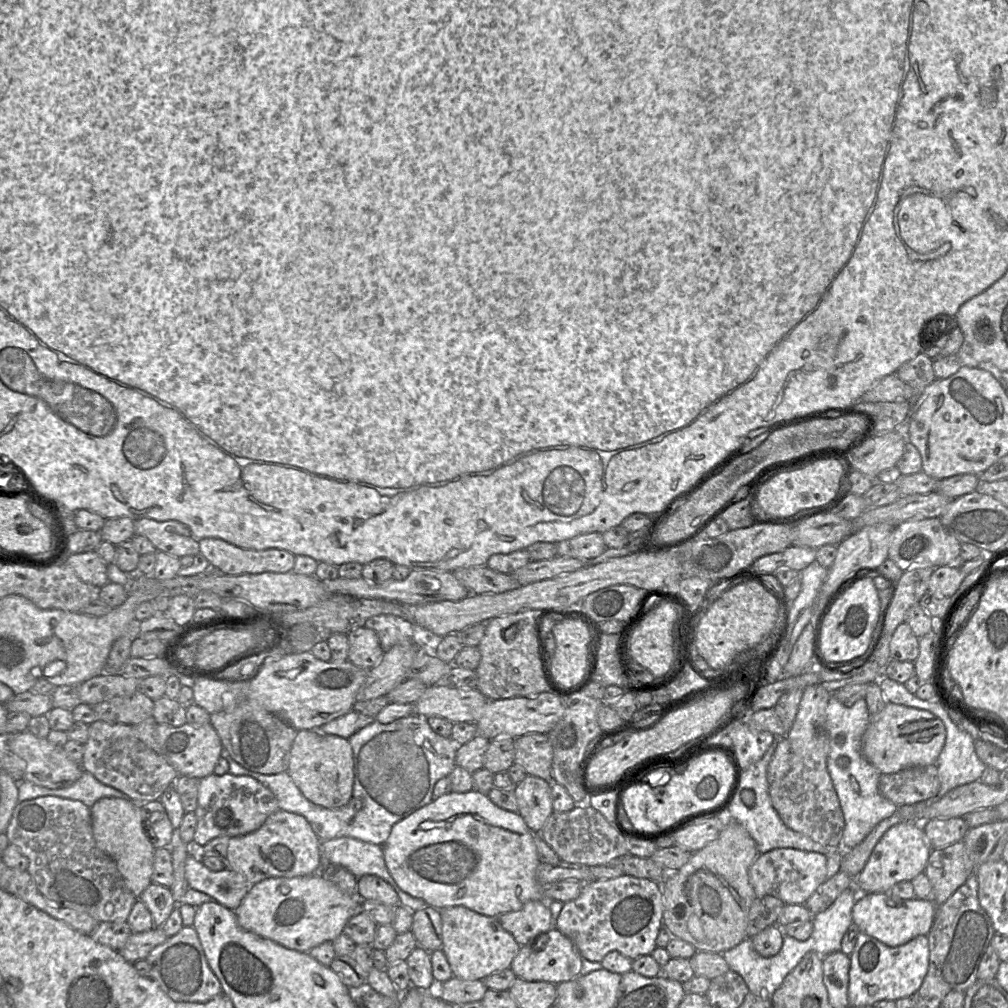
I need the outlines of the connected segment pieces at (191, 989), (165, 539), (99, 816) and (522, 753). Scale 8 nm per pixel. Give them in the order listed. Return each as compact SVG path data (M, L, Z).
M193 926L182 927L172 937L156 946L145 961L150 967L150 979L172 1000L205 1003L223 993L221 983L211 970Z
M141 518L134 521L134 534L146 537L156 551L181 558L195 556L199 552L199 540L192 535L182 535L167 529L167 521Z
M102 798L90 809L97 847L116 863L126 886L136 898L152 883L155 849L145 835L140 806L129 799Z
M529 733L514 739L514 764L523 768L529 776L552 781L553 748L547 734Z

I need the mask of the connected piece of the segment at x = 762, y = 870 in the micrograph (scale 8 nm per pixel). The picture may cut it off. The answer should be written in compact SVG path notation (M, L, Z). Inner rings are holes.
M776 848L759 854L749 868L749 881L756 898L773 896L786 905L804 905L827 880L827 857L821 853L793 848Z

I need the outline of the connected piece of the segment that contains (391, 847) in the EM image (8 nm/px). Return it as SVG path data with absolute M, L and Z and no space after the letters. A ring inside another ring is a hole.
M475 789L463 793L451 791L448 794L432 800L428 805L397 822L392 827L388 839L382 845L382 849L386 867L397 886L403 892L422 899L428 906L439 910L446 907L463 906L484 916L499 917L508 912L521 910L528 902L545 901L544 888L546 886L542 886L537 880L537 869L541 863L535 844L535 834L528 828L519 813L501 809L488 798L487 794L480 793Z

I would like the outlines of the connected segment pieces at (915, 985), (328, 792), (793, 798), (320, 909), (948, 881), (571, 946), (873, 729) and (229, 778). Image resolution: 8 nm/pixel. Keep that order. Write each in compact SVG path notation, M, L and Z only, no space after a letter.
M860 932L850 955L848 1000L850 1006L874 1006L881 1000L896 1001L912 997L920 988L929 967L927 935L919 935L909 942L889 947L878 939Z
M319 730L297 732L290 750L286 771L302 795L327 809L345 806L352 797L354 784L353 753L348 739L327 735Z
M810 685L803 690L796 717L786 734L790 743L790 769L783 778L769 784L769 796L788 828L824 846L841 847L845 821L827 770L829 732L826 707L830 696L831 693L821 685Z
M319 873L292 878L274 877L254 884L234 910L239 925L263 938L300 952L309 952L324 942L332 942L342 932L349 919L361 912L361 899L343 892L334 883L324 879Z
M963 841L932 849L924 873L935 893L935 905L943 904L966 880L975 874Z
M556 927L540 936L535 944L520 947L510 966L515 976L528 982L544 981L554 985L578 977L581 973L583 957L574 942Z
M887 703L881 712L871 717L862 736L862 754L880 774L892 774L911 767L935 764L945 741L944 723L933 713Z
M230 773L217 776L211 774L199 780L198 804L195 810L197 826L193 842L200 846L221 836L241 836L254 832L265 820L279 810L273 792L258 780Z

